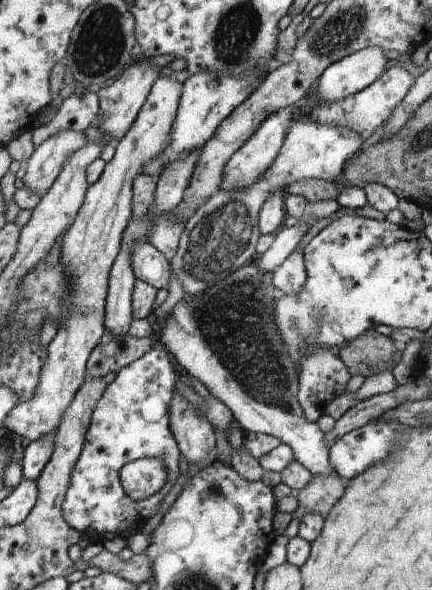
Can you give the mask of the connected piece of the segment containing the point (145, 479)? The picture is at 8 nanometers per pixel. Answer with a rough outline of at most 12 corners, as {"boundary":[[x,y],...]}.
{"boundary":[[161,459],[123,467],[122,483],[133,500],[166,488]]}

